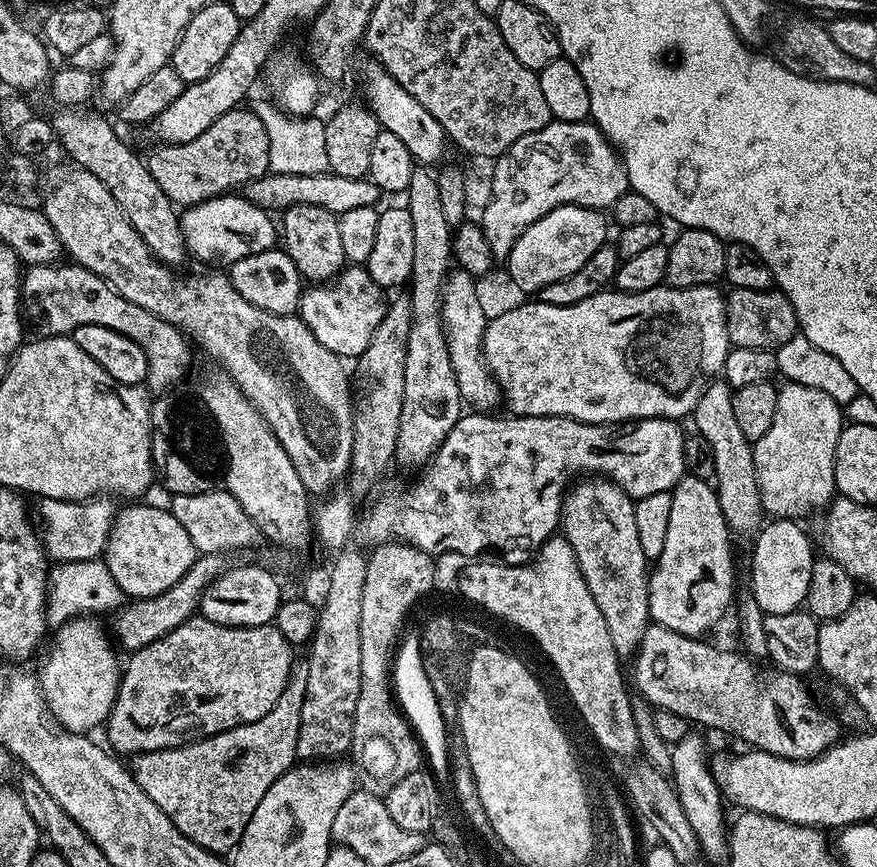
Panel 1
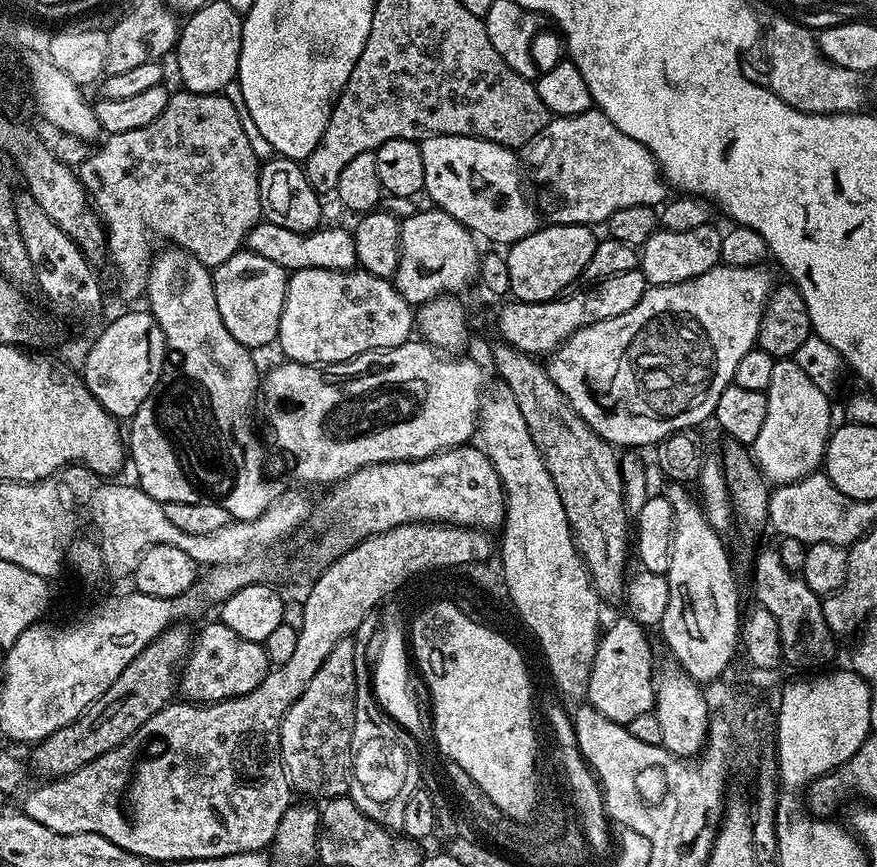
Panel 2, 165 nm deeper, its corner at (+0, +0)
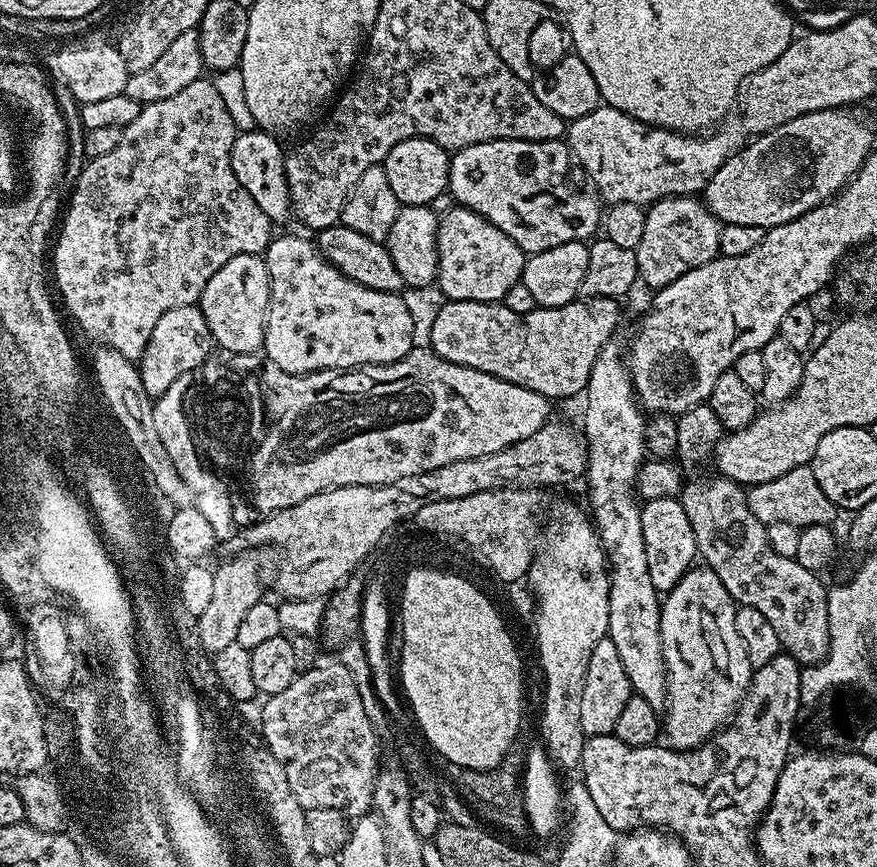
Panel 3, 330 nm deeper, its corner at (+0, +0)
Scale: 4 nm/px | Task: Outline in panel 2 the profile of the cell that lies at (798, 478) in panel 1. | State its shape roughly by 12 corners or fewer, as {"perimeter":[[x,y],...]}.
{"perimeter":[[777,359],[750,445],[769,485],[817,471],[829,393]]}

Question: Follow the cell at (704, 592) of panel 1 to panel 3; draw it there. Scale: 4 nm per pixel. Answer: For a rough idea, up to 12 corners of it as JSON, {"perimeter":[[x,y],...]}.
{"perimeter":[[693,566],[660,605],[677,750],[711,740],[752,680],[722,578]]}

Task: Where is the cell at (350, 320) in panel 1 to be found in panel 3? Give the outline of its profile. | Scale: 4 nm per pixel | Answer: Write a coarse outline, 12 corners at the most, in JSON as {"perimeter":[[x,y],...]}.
{"perimeter":[[304,236],[262,255],[262,352],[295,376],[398,362],[403,295],[346,278]]}

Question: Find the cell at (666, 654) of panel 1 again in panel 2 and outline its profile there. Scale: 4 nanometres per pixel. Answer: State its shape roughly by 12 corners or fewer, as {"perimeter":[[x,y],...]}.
{"perimeter":[[622,614],[603,629],[587,703],[627,726],[656,707],[652,644]]}

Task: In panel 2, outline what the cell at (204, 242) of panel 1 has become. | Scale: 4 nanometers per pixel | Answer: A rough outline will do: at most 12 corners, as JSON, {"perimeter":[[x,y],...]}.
{"perimeter":[[261,222],[247,251],[289,274],[307,268],[351,272],[354,238],[321,226],[295,232]]}

